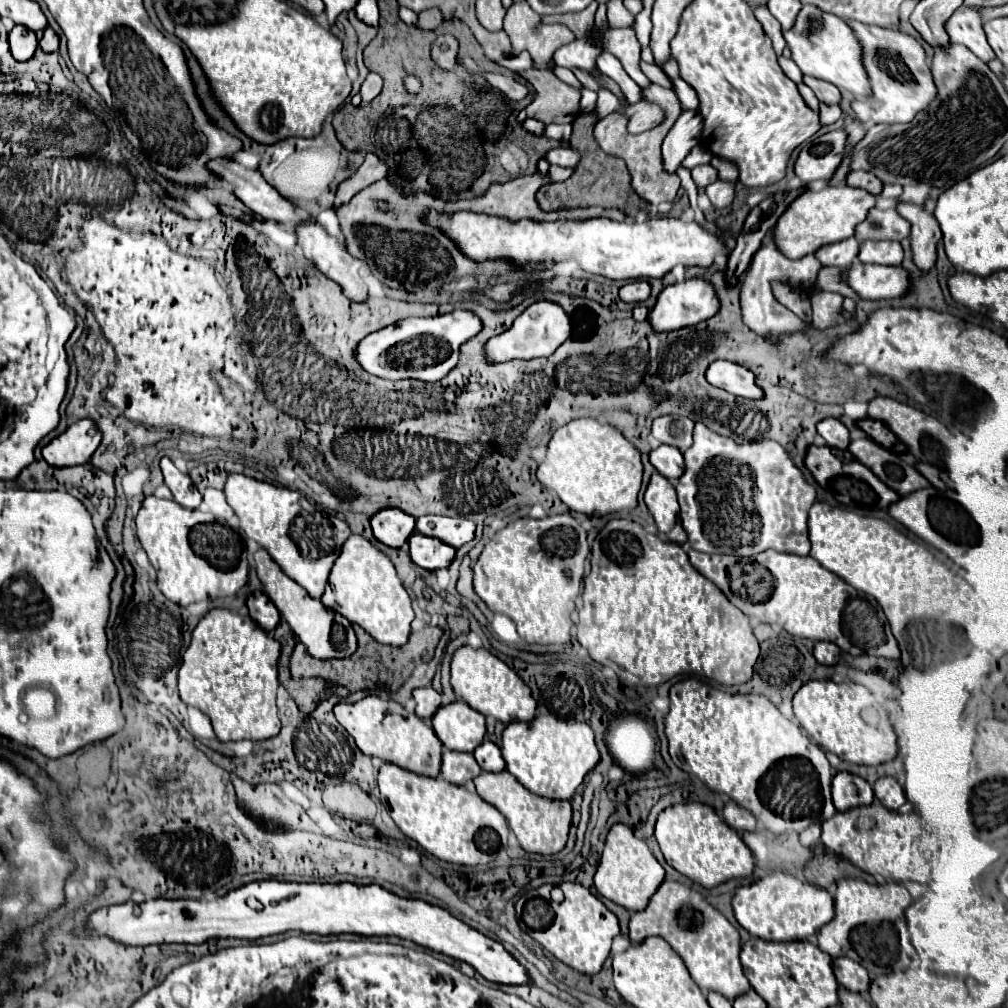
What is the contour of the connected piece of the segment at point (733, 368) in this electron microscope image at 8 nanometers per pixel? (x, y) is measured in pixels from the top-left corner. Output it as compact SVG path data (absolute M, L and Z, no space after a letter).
M731 361L711 363L707 369L707 381L713 387L725 389L739 397L747 397L747 399L763 397L761 389L755 385L755 375L749 369L745 369L743 365L737 365Z

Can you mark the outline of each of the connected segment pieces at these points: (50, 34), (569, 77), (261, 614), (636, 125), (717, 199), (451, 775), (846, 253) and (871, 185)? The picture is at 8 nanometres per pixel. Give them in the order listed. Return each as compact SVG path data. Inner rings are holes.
M45 29L43 31L43 37L41 37L41 41L39 41L39 45L43 47L43 51L55 51L57 49L57 45L59 45L59 37L57 37L57 33L53 31L53 29Z
M551 60L551 71L564 83L575 87L575 88L581 88L581 84L579 83L578 79L575 77L573 72L569 69L563 68L563 67L557 67L554 64L554 61Z
M255 591L247 599L249 615L253 621L257 621L265 631L273 631L279 623L279 611L269 601L269 597L263 591Z
M641 101L641 103L637 103L637 105L629 105L629 107L623 111L623 115L625 115L627 121L629 121L629 123L627 123L629 133L649 131L649 129L657 127L657 125L663 121L663 117L665 117L665 113L663 113L663 109L661 109L659 105L647 103L647 101Z
M717 179L715 183L711 183L711 185L705 187L705 193L707 193L707 197L711 199L711 203L715 207L727 207L727 205L731 205L733 191L735 191L735 185L731 181L721 181L721 179Z
M445 751L443 763L441 763L441 775L449 783L465 785L467 781L475 779L481 773L479 763L475 761L473 753L461 753L461 751Z
M855 237L839 241L839 243L831 243L831 245L823 245L815 257L821 261L821 265L835 265L835 267L849 267L855 257L859 253L859 243Z
M849 171L845 183L847 183L849 187L865 189L865 191L869 191L869 193L873 193L873 195L879 195L879 193L881 193L881 185L883 185L873 173L867 173L867 171Z

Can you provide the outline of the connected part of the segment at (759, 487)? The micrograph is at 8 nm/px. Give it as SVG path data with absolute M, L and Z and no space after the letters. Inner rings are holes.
M695 423L693 445L683 457L685 473L677 483L677 497L691 549L741 557L765 549L809 555L807 517L817 491L779 443L735 443L707 425Z

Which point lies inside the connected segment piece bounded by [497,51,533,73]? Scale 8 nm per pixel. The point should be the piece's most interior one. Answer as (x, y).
(522, 62)

